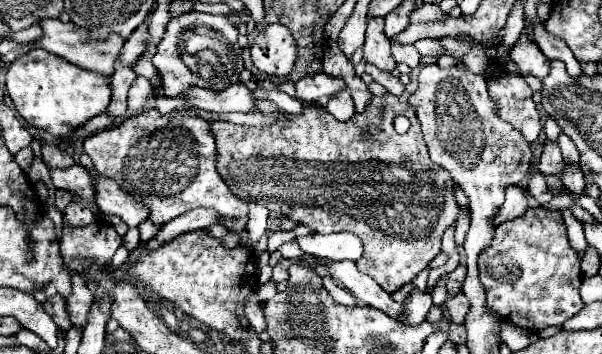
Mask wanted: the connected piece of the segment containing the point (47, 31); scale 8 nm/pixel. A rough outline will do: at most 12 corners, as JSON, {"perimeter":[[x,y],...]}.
{"perimeter":[[40,19],[44,47],[78,67],[112,75],[126,39],[90,39],[86,29]]}

